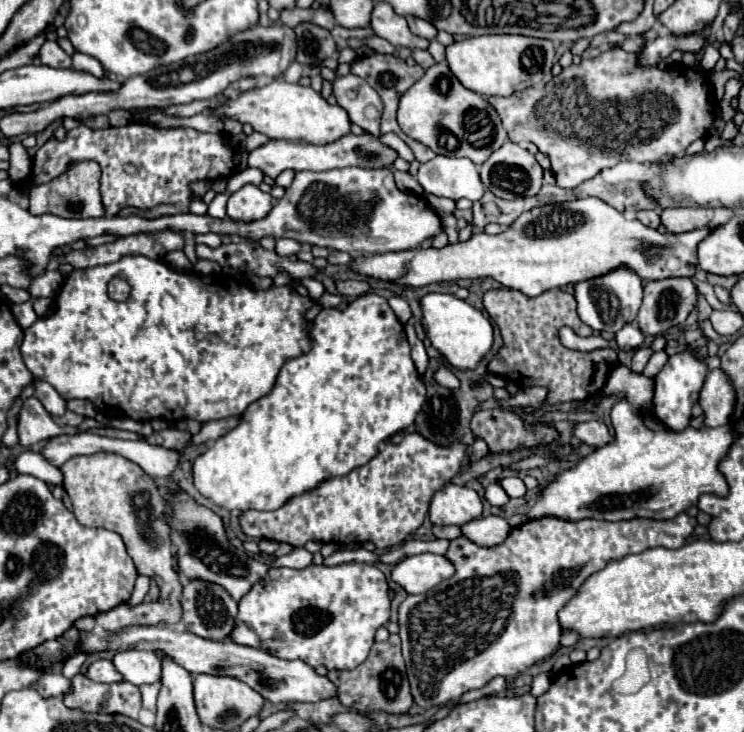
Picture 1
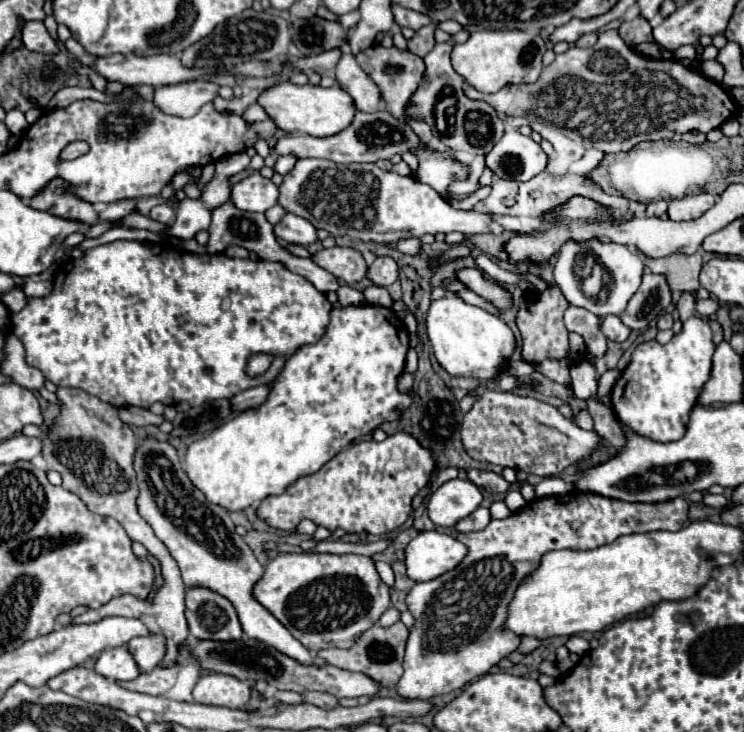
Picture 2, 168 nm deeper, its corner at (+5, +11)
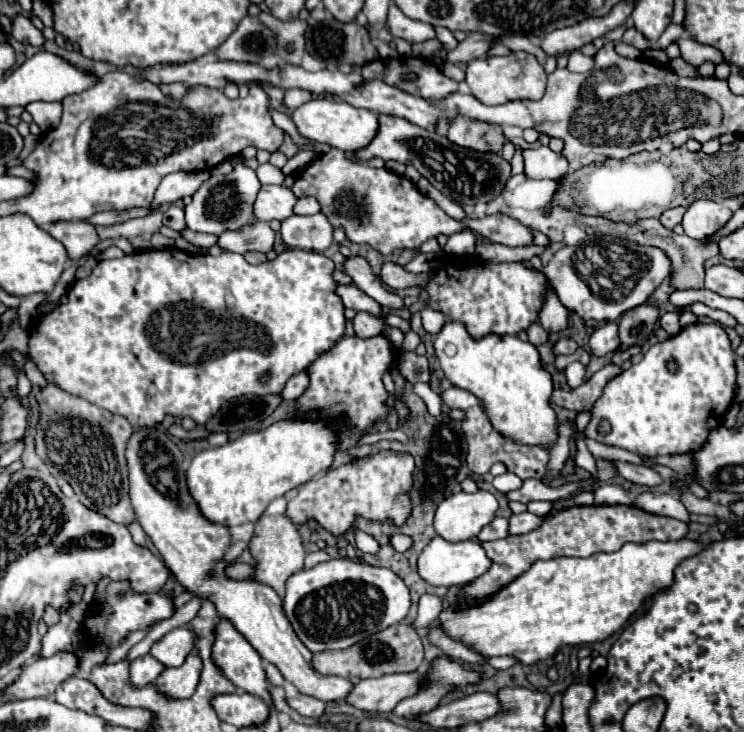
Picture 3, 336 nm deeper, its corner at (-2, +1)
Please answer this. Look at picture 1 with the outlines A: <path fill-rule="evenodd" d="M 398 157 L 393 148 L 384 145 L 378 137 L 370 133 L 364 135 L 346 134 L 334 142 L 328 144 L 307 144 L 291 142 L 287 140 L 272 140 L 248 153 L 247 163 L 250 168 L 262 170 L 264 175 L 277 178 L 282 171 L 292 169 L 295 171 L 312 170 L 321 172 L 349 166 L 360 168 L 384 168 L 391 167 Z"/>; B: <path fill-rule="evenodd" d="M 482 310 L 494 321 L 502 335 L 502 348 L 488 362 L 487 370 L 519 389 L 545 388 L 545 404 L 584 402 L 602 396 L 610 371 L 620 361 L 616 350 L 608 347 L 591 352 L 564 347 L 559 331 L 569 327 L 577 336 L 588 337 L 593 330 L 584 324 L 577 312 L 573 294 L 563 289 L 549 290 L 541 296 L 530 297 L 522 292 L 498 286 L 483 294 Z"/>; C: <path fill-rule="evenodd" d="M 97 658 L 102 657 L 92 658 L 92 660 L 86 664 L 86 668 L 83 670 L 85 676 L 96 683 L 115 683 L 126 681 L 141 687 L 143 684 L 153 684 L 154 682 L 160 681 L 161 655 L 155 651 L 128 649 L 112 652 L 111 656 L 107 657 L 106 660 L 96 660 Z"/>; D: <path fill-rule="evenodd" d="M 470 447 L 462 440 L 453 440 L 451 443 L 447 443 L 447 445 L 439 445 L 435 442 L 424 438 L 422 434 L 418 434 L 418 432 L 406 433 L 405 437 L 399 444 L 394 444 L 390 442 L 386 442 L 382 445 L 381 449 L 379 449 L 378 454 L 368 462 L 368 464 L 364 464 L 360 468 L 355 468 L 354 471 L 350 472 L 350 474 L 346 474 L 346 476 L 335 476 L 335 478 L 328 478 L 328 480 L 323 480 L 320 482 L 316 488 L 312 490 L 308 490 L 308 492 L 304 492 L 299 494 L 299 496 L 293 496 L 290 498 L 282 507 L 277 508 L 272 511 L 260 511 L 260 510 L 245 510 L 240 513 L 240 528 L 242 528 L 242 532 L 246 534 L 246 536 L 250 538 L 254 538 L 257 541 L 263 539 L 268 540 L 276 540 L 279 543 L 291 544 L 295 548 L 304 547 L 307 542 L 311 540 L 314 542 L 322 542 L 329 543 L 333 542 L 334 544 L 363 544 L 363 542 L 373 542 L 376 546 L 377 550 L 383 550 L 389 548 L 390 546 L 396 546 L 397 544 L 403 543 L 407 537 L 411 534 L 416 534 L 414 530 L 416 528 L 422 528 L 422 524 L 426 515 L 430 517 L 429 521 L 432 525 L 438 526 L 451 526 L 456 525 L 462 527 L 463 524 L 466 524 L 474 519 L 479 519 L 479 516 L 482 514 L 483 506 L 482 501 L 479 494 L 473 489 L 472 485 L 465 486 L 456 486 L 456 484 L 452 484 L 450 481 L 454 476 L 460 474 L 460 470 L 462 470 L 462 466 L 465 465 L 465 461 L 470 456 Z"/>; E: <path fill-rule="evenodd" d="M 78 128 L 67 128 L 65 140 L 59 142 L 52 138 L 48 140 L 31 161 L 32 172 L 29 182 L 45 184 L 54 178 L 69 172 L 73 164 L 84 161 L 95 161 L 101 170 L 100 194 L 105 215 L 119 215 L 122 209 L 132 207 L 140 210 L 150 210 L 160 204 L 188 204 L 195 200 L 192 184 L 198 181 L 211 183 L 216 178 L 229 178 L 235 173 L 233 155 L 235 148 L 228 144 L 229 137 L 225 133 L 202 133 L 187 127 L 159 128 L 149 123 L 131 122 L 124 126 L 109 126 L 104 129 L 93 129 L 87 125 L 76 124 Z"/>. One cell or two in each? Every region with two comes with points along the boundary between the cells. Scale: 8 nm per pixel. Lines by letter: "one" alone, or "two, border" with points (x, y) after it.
A: one
B: one
C: two, border (110, 657), (110, 662), (123, 680)
D: two, border (450, 483), (445, 483), (430, 497), (427, 514)
E: one

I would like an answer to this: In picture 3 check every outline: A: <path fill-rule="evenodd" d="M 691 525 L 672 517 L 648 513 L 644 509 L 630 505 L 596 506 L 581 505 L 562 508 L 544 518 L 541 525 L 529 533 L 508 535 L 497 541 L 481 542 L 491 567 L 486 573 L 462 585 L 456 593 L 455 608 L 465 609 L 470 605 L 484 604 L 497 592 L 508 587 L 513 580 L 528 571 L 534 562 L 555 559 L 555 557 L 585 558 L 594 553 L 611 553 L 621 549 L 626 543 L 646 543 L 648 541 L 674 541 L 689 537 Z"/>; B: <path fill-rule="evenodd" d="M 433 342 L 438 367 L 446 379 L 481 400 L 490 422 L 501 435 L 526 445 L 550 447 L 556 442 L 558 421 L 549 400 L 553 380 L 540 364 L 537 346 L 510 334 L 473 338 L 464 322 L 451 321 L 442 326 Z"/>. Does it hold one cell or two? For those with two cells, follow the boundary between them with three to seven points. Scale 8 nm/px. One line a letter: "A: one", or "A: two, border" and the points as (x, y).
A: one
B: one

